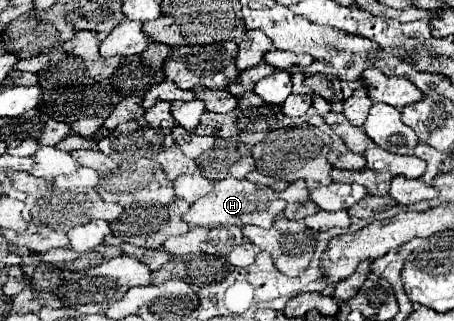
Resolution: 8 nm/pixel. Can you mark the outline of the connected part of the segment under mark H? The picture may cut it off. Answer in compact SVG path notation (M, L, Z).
M224 178L214 182L214 188L198 198L190 210L184 214L184 222L188 226L260 226L260 228L272 228L274 218L286 208L286 202L278 198L278 194L262 184L252 184L248 180L236 180L236 178Z

